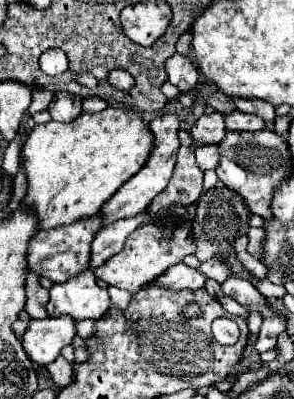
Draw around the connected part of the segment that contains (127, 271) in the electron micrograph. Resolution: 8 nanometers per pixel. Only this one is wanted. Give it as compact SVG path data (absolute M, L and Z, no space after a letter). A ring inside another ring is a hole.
M142 223L126 241L126 247L110 257L104 265L94 269L94 275L102 281L106 281L108 285L116 285L120 289L126 289L130 293L138 293L144 285L148 285L150 281L154 281L158 275L162 275L170 265L180 263L186 255L194 253L194 241L190 237L190 229L178 225L170 237L170 241L166 241L162 229L154 223Z

